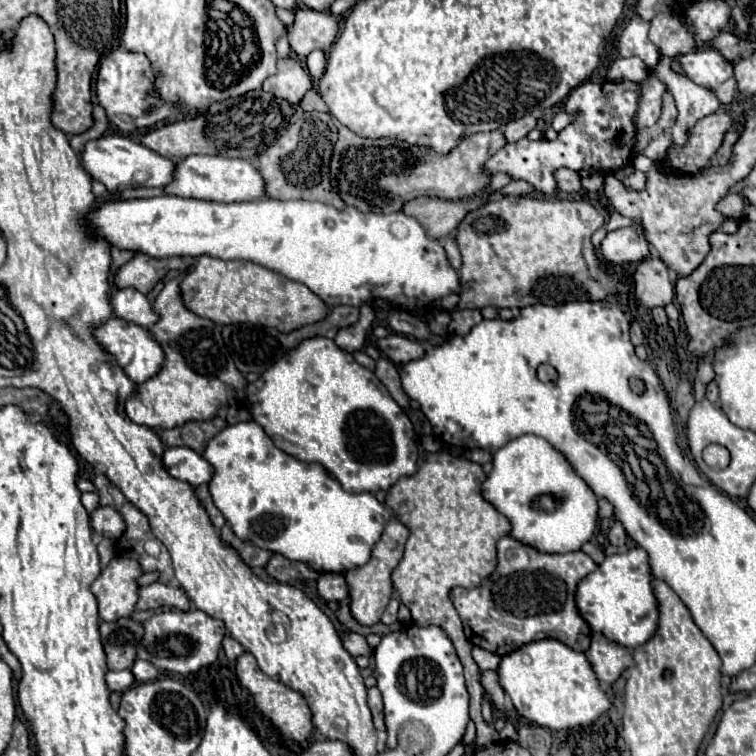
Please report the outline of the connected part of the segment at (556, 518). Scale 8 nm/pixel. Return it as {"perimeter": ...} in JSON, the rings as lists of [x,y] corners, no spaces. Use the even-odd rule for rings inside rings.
{"perimeter":[[[522,435],[496,451],[494,469],[482,483],[482,495],[510,519],[514,539],[520,539],[522,543],[544,553],[578,551],[586,541],[592,539],[598,527],[598,495],[574,471],[570,461],[560,451],[536,435]]]}

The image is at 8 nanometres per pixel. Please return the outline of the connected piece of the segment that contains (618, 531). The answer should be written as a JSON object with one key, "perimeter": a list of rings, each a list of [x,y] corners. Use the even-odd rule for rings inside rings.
{"perimeter":[[[614,519],[614,525],[612,525],[610,533],[608,533],[608,539],[610,539],[610,543],[616,545],[616,547],[624,547],[624,545],[626,545],[626,539],[624,539],[624,527],[622,527],[622,523],[620,523],[618,519]]]}

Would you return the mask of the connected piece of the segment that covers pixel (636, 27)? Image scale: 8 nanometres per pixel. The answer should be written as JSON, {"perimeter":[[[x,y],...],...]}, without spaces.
{"perimeter":[[[634,15],[618,39],[620,57],[638,57],[644,61],[648,71],[654,71],[660,61],[658,47],[648,39],[650,23],[640,15]]]}

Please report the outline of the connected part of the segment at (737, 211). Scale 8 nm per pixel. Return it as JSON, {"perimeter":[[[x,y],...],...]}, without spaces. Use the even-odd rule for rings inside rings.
{"perimeter":[[[728,193],[726,197],[722,197],[722,199],[718,201],[716,209],[718,209],[722,215],[726,215],[726,217],[728,217],[728,215],[734,215],[736,219],[740,219],[740,217],[742,217],[744,203],[742,203],[740,195],[736,195],[736,193]]]}

